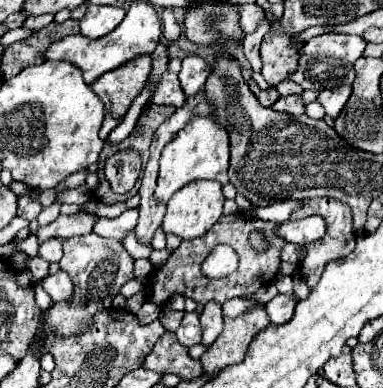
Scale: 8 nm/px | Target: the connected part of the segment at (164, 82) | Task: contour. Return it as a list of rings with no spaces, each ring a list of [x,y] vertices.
[[[171,59],[169,61],[169,69],[165,71],[157,91],[153,93],[153,103],[155,105],[173,105],[173,107],[181,107],[185,103],[185,95],[183,89],[179,85],[179,69],[181,69],[181,59]]]

